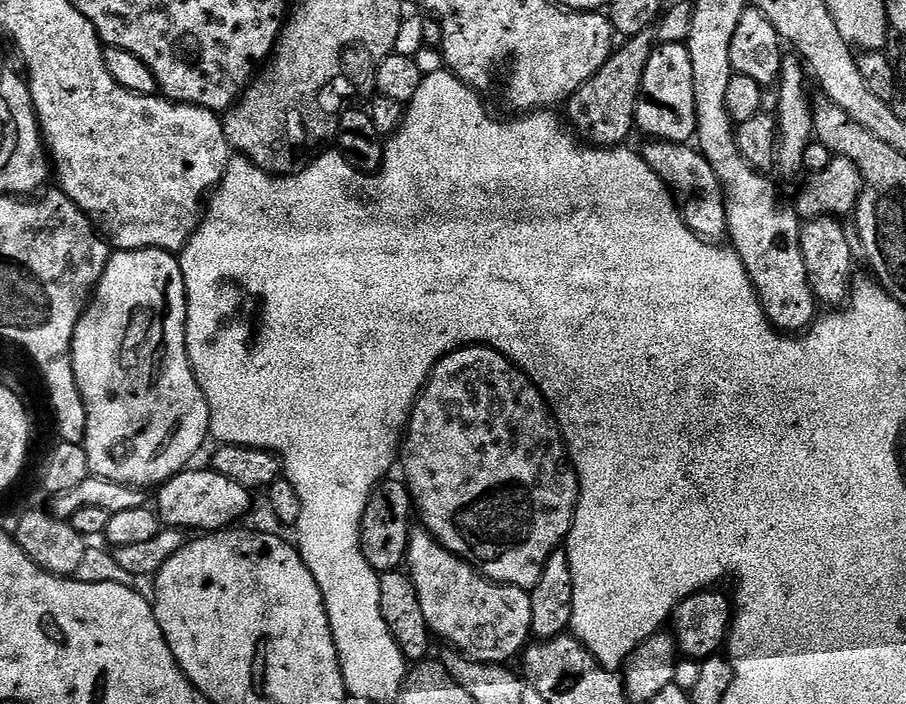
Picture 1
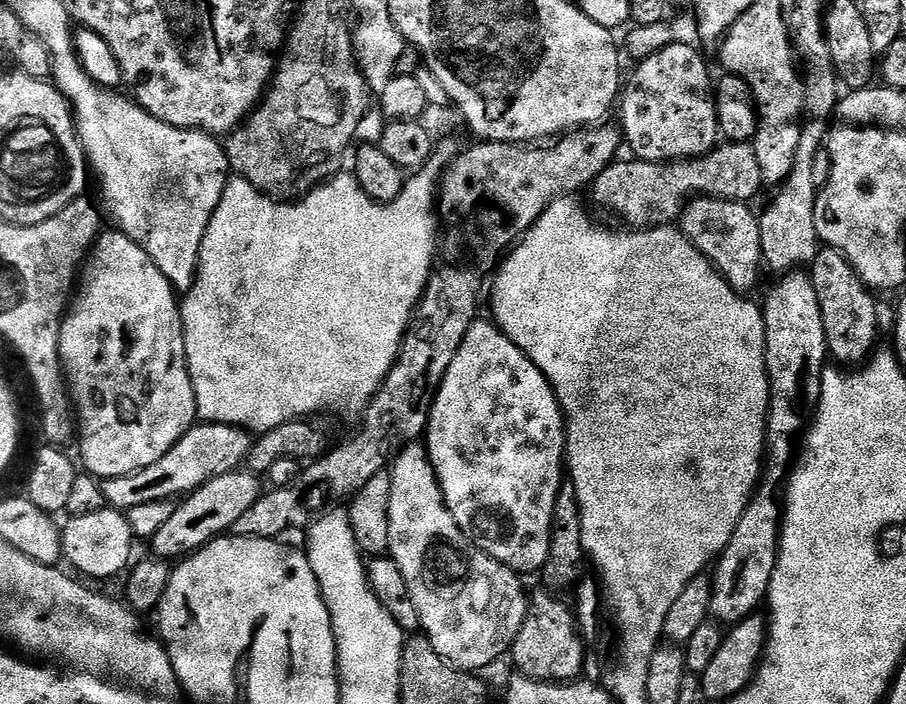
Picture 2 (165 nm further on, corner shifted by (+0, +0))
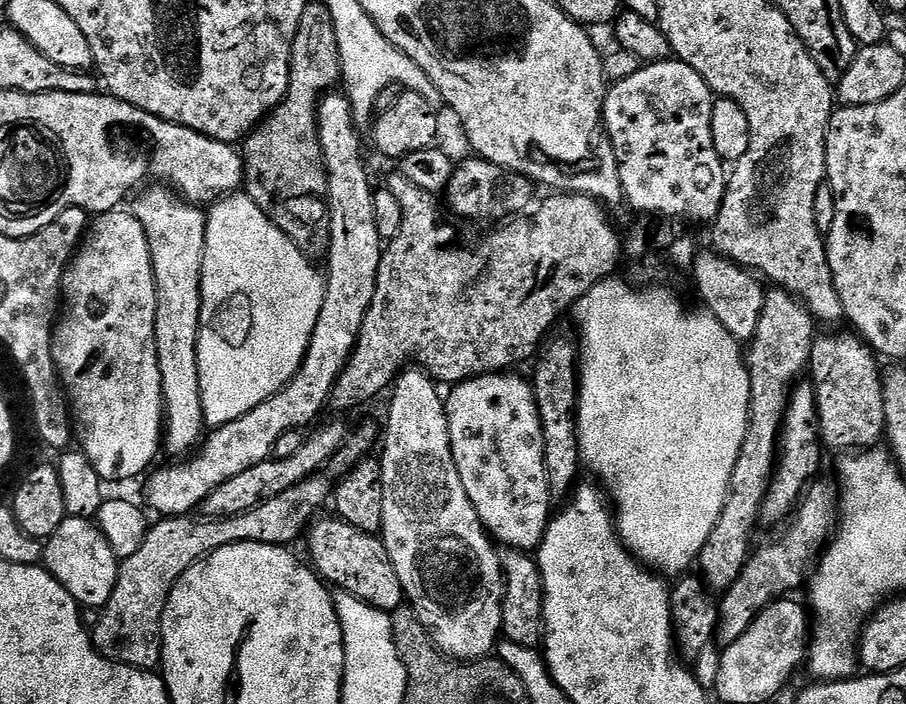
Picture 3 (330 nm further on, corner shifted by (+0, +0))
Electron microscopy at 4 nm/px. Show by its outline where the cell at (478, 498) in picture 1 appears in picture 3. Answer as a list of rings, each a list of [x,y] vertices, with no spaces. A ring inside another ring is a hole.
[[[497,370],[461,380],[455,385],[449,391],[452,393],[446,396],[448,429],[454,466],[458,466],[458,478],[462,478],[462,486],[466,486],[466,494],[483,522],[485,532],[493,541],[501,540],[508,548],[531,553],[539,548],[546,534],[554,501],[548,489],[542,418],[535,402],[535,390],[527,379],[524,381],[522,377],[512,375],[516,374]]]

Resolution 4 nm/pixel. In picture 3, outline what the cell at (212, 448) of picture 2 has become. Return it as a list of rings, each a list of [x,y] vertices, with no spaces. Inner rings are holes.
[[[333,90],[321,99],[316,108],[316,125],[324,155],[324,169],[328,172],[328,250],[326,253],[328,272],[326,268],[322,310],[318,314],[318,322],[314,326],[314,334],[308,343],[304,360],[296,371],[296,377],[278,394],[262,402],[262,406],[254,406],[250,414],[242,414],[242,418],[234,418],[234,422],[226,422],[220,428],[211,429],[191,455],[179,462],[172,462],[169,468],[157,467],[147,477],[147,480],[149,479],[147,507],[160,512],[156,514],[161,517],[187,516],[195,513],[203,505],[204,499],[214,494],[218,486],[222,486],[222,482],[230,482],[230,478],[242,474],[245,470],[253,469],[258,463],[269,459],[279,435],[290,429],[307,429],[313,423],[311,420],[324,407],[326,409],[329,407],[334,386],[358,342],[358,334],[362,330],[366,310],[370,310],[374,302],[378,270],[382,267],[382,241],[378,234],[378,222],[374,222],[374,198],[372,197],[374,185],[368,181],[368,172],[364,169],[364,156],[360,153],[359,134],[361,133],[355,124],[351,104],[343,91]]]

